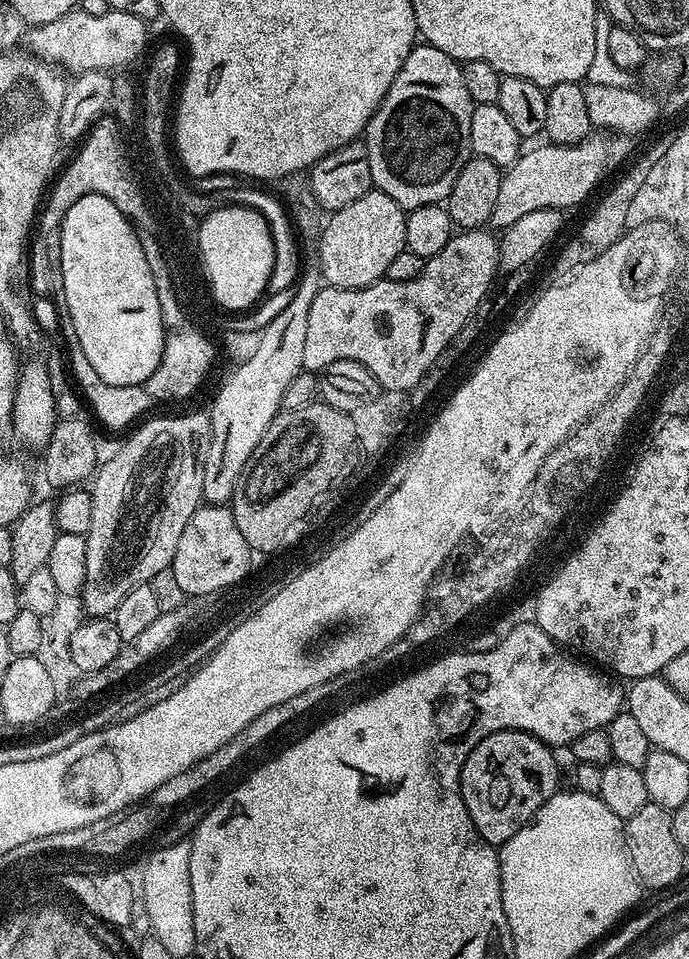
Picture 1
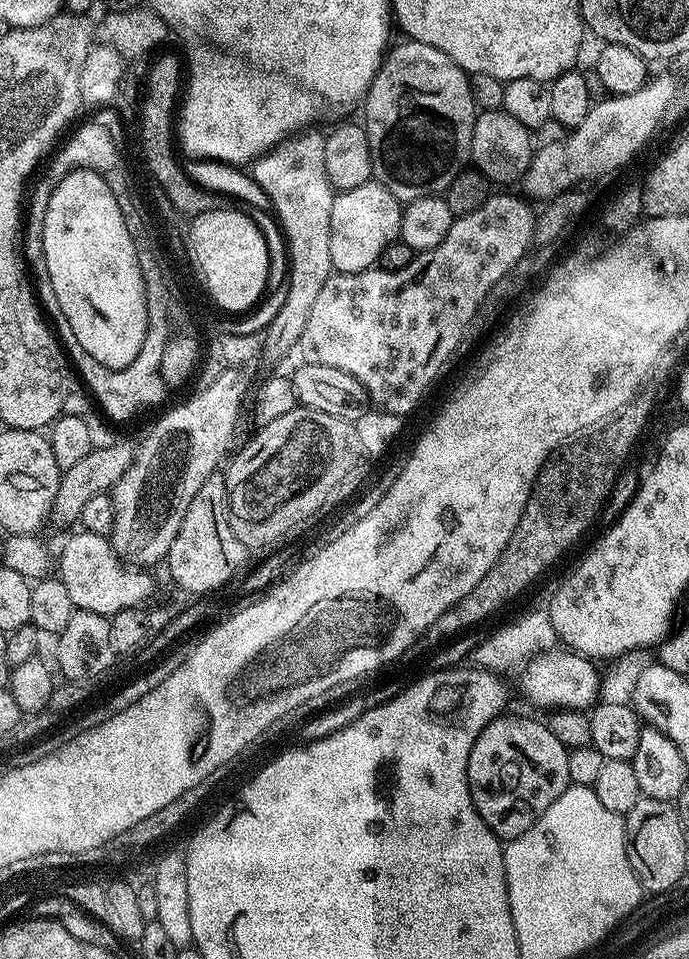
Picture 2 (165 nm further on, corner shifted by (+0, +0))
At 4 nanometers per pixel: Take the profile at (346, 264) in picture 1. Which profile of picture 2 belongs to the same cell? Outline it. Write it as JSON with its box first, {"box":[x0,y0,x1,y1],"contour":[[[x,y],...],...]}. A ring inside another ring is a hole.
{"box":[330,182,401,272],"contour":[[[369,182],[340,192],[330,210],[330,258],[336,272],[364,272],[379,261],[382,250],[400,235],[401,201],[386,186]]]}

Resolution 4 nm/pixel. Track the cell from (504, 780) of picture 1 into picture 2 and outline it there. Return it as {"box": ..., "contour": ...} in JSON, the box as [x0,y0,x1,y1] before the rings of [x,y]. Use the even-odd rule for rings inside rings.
{"box":[468,714,570,842],"contour":[[[501,714],[484,727],[470,750],[468,785],[478,814],[482,814],[486,826],[490,826],[495,836],[504,842],[518,838],[518,834],[534,826],[534,822],[550,806],[550,802],[554,802],[568,789],[570,769],[566,763],[567,757],[568,749],[562,746],[562,742],[558,742],[558,738],[554,738],[554,734],[550,734],[547,723],[540,721],[539,724],[528,716]]]}

